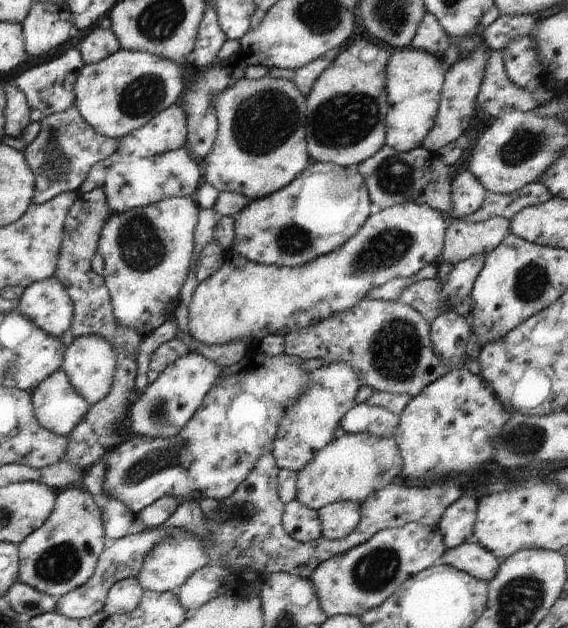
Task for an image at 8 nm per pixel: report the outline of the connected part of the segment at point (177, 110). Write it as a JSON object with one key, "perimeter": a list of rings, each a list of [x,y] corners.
{"perimeter":[[[178,102],[155,115],[146,125],[121,138],[116,154],[130,154],[139,158],[160,155],[164,152],[184,148],[187,145],[187,119],[182,103]]]}

